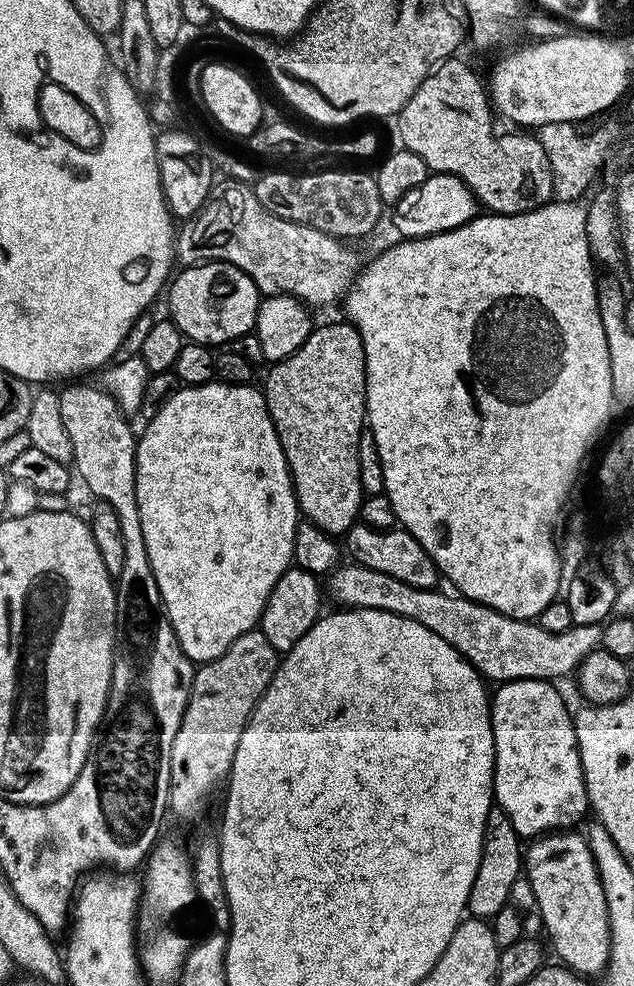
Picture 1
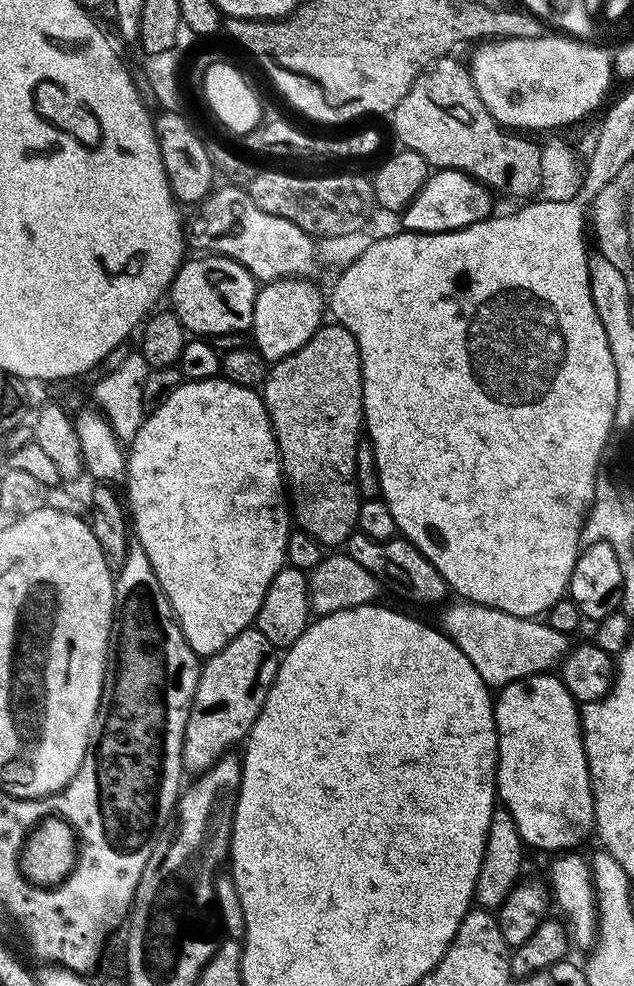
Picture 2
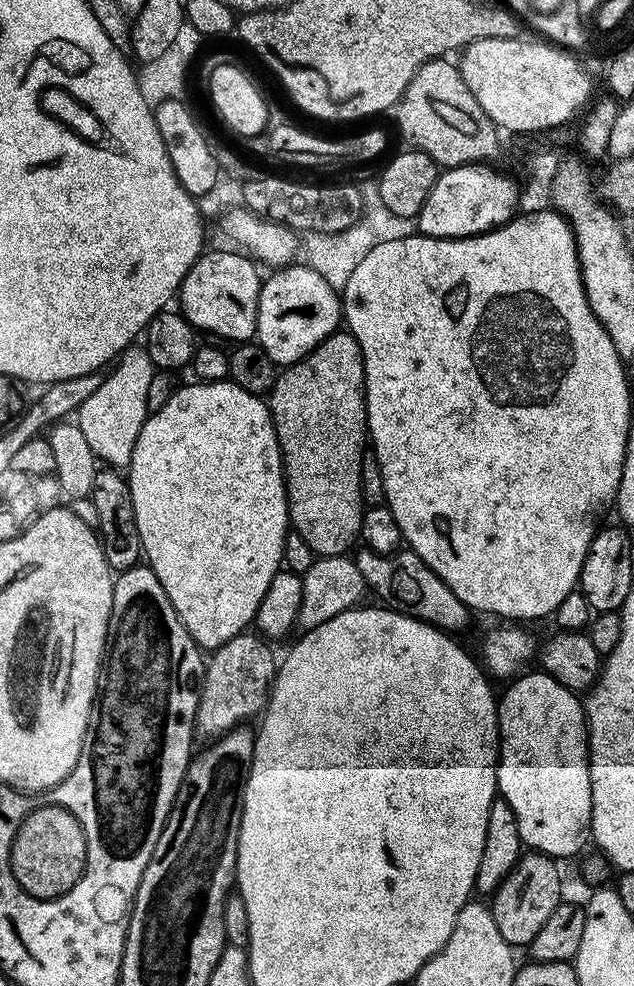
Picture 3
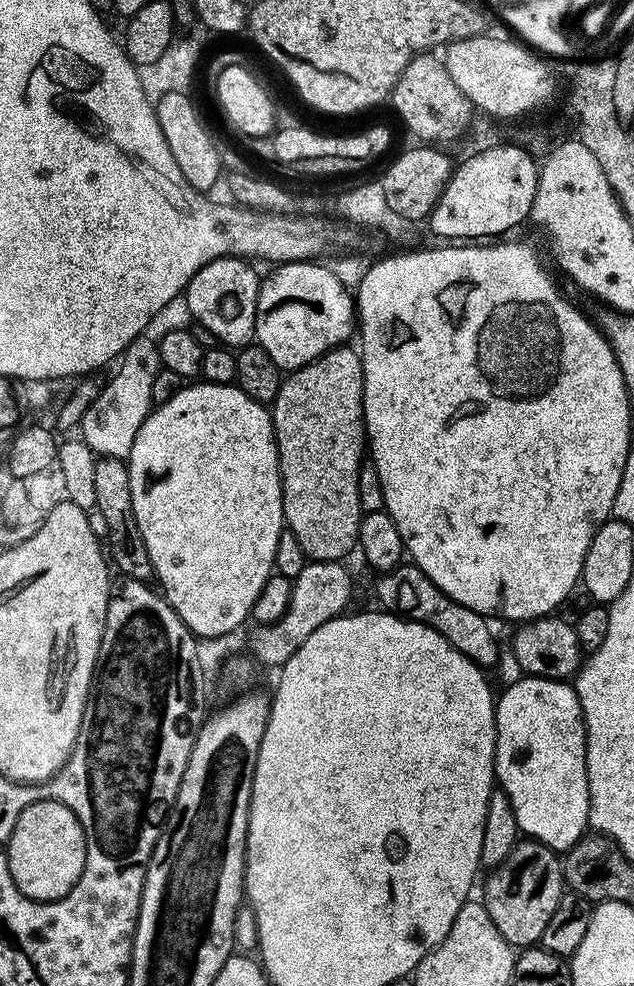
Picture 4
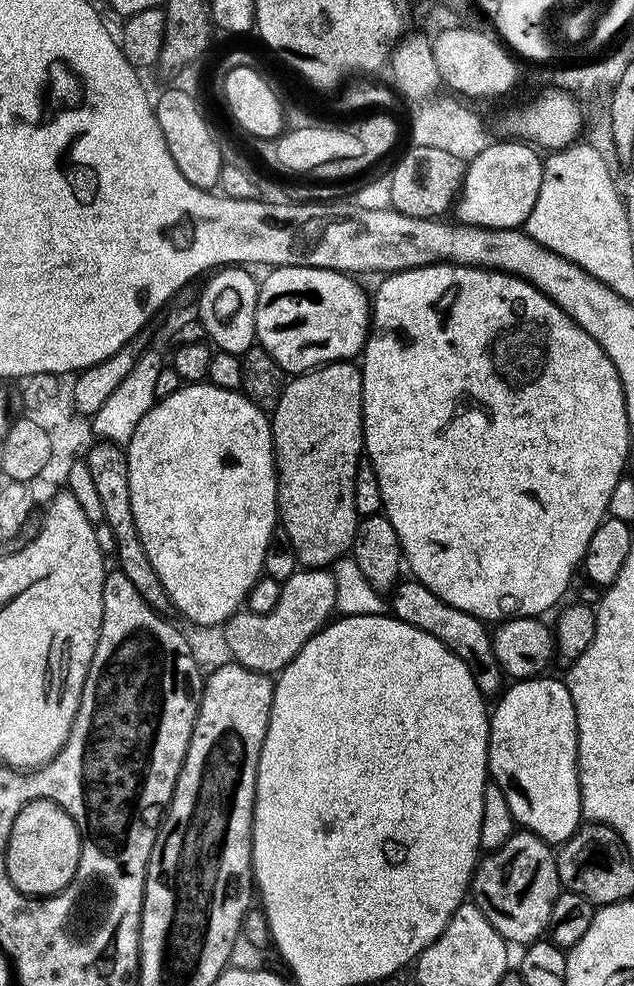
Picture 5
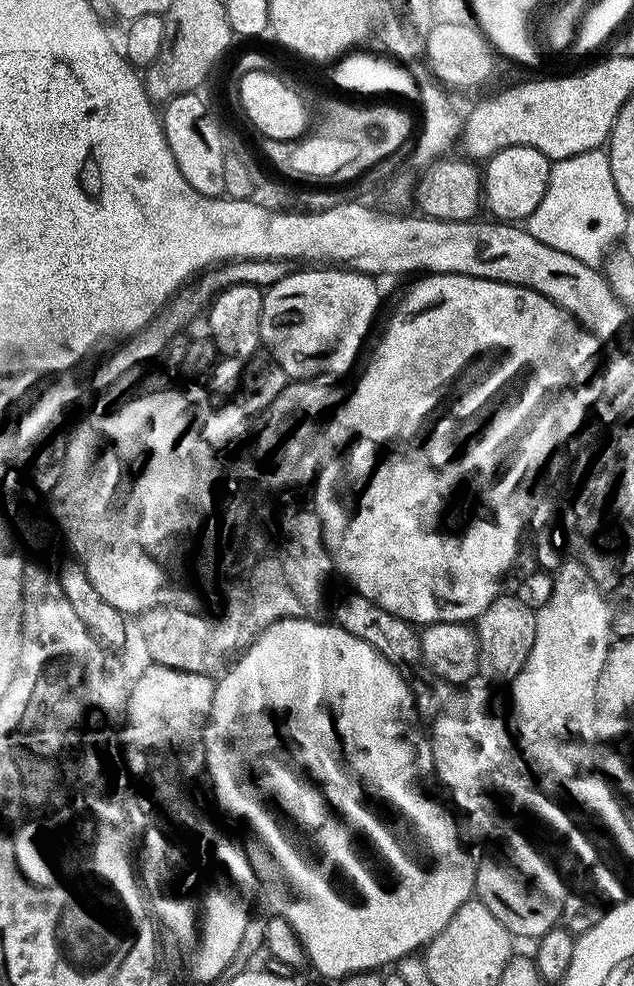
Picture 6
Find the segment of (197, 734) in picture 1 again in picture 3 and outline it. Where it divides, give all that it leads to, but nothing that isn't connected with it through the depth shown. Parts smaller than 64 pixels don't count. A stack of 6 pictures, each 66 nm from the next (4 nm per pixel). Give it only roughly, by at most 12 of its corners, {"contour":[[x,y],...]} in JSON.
{"contour":[[256,634],[207,657],[196,732],[207,738],[259,717],[278,656]]}

